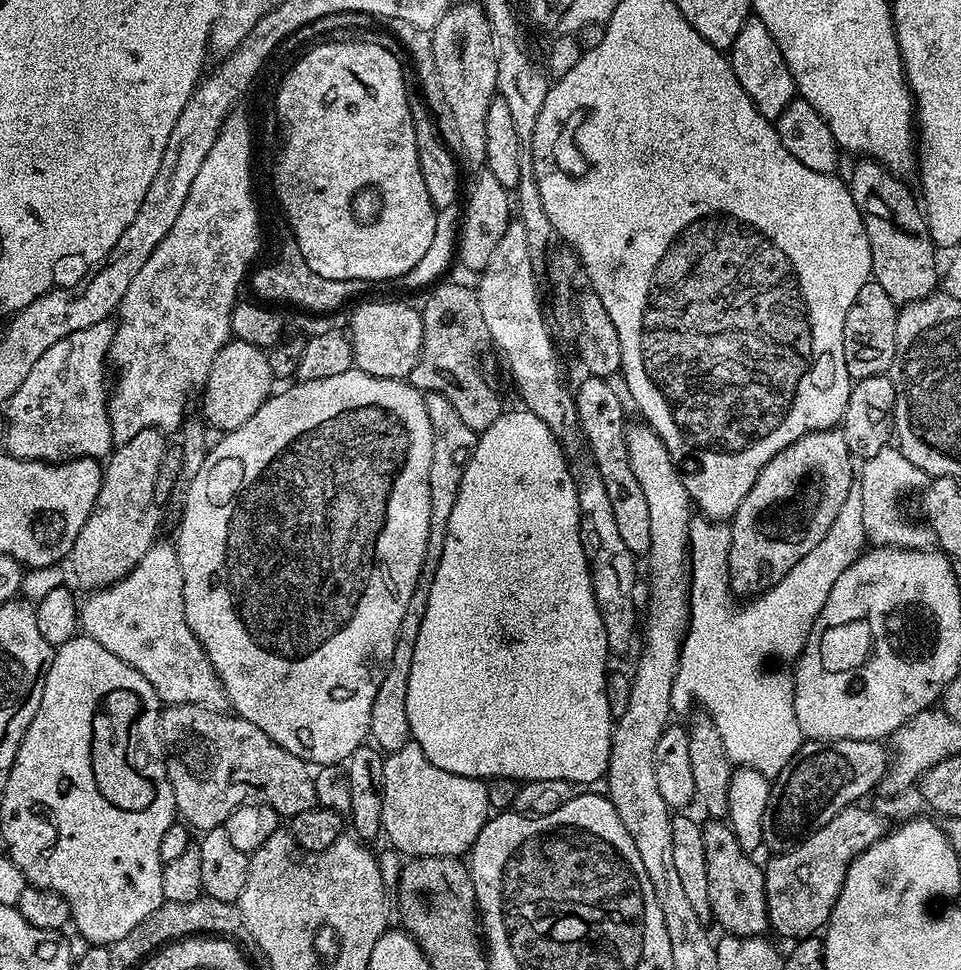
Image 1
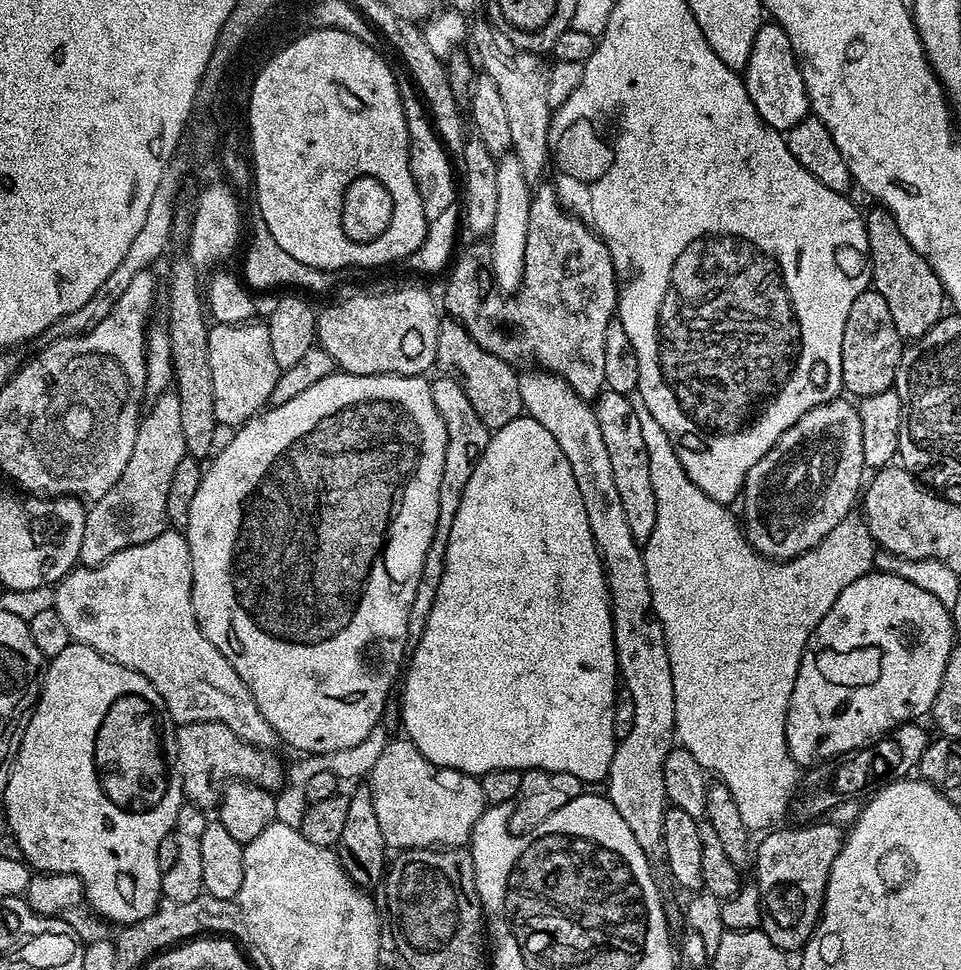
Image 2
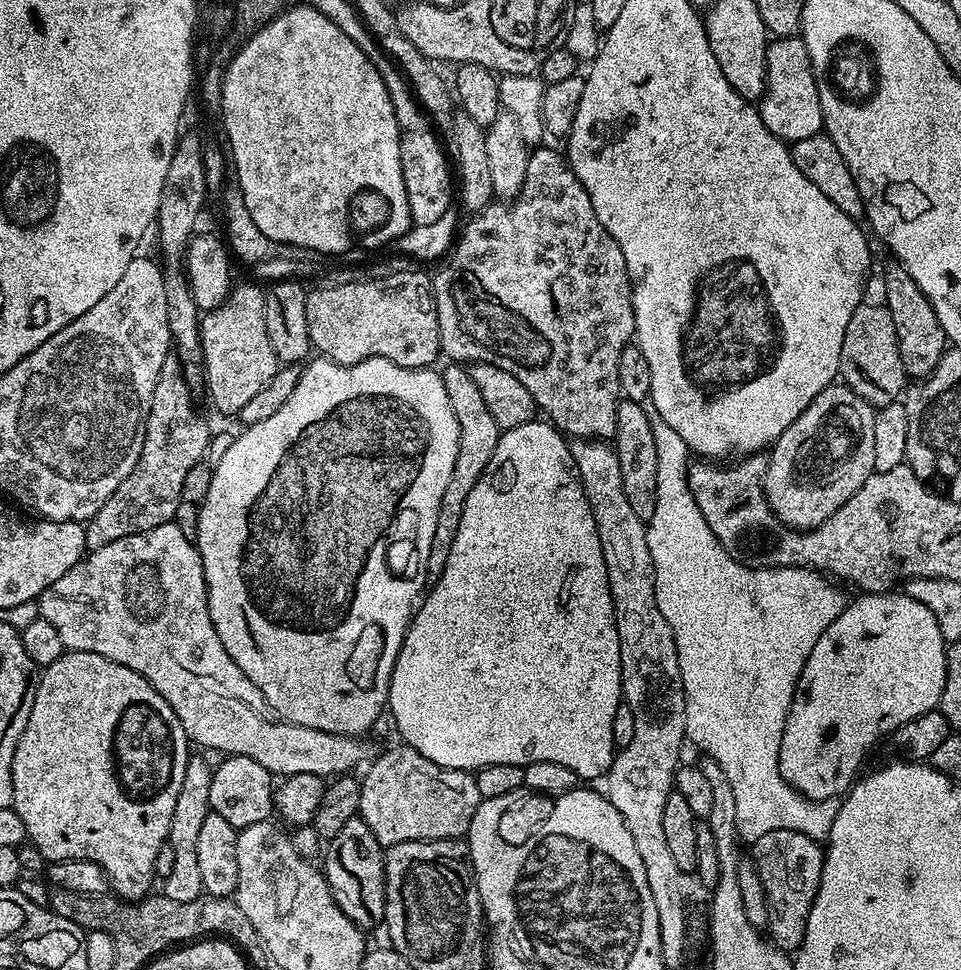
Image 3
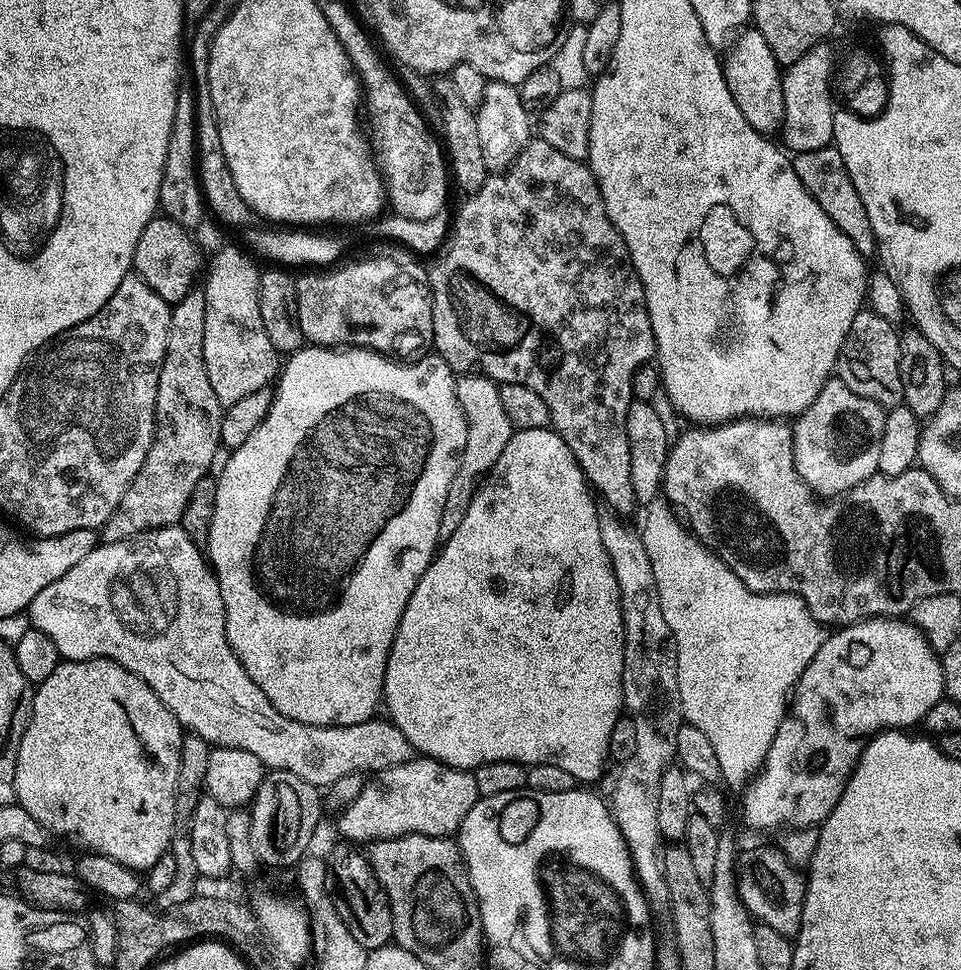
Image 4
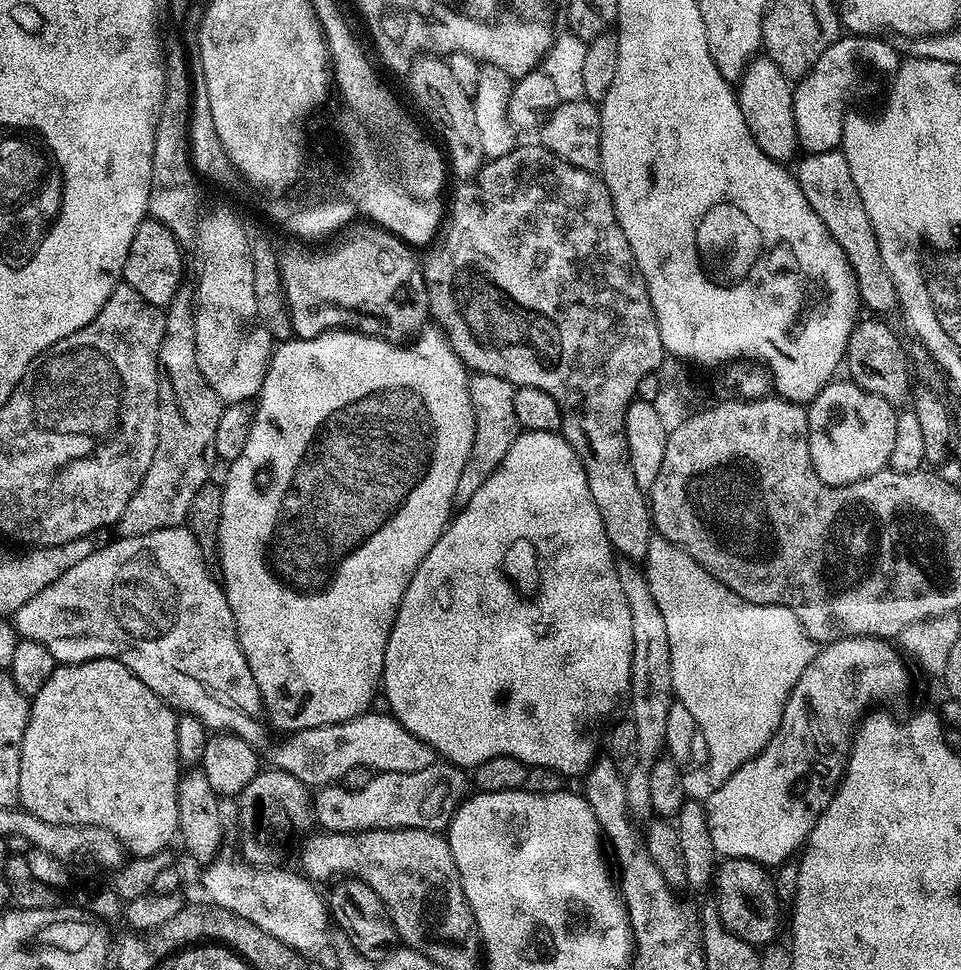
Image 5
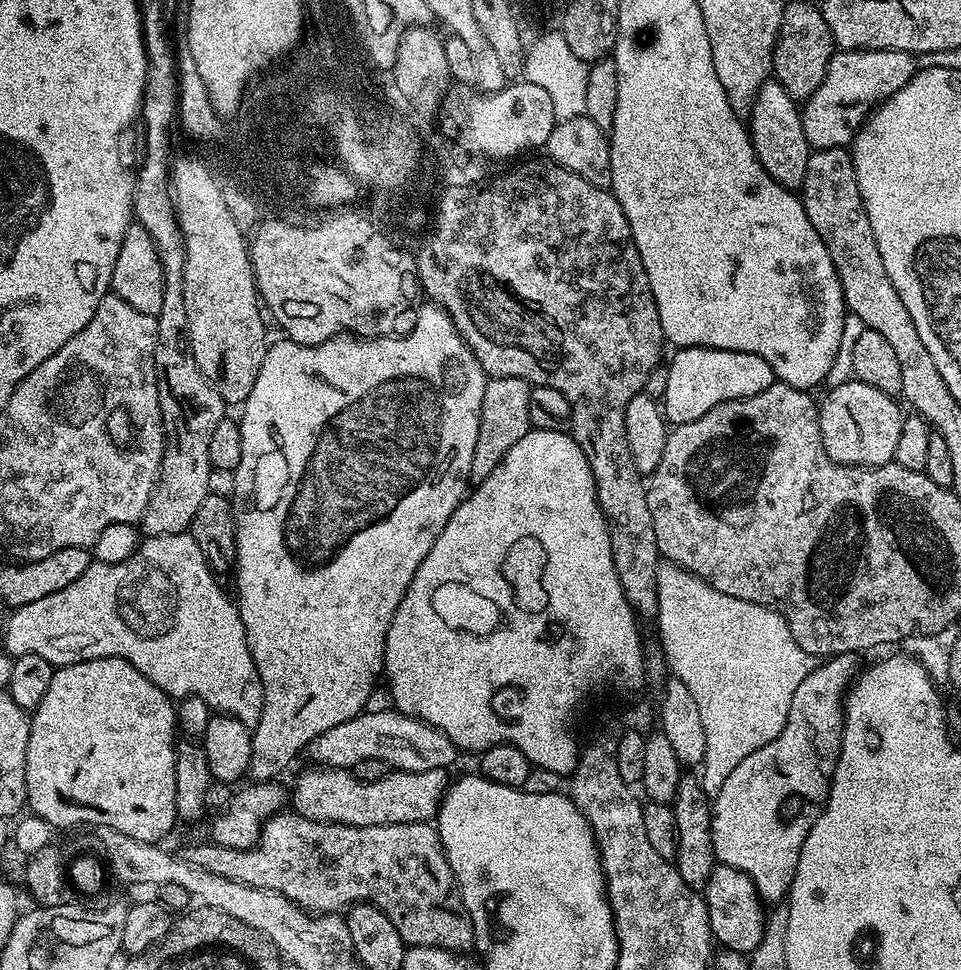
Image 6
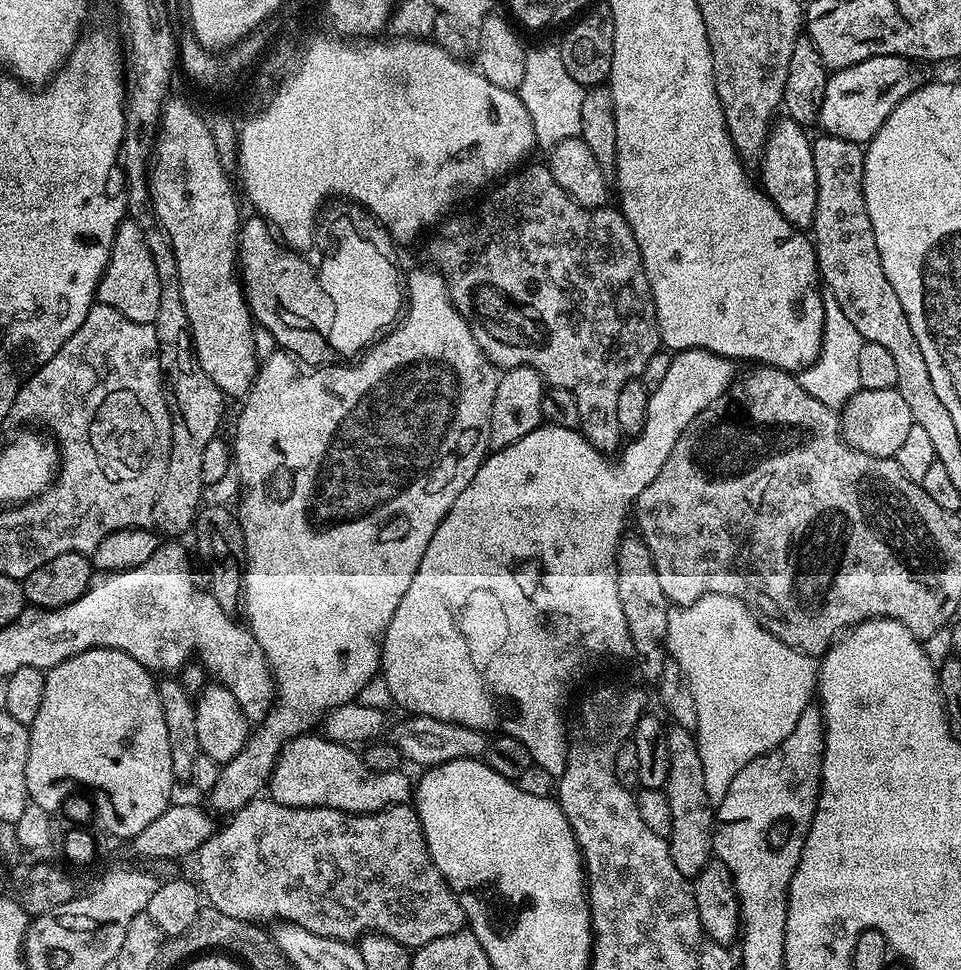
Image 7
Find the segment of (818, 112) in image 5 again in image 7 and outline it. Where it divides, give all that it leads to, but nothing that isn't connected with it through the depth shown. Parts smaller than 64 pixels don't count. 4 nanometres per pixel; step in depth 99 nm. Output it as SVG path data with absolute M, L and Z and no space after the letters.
M879 56L866 58L854 66L837 68L826 82L826 98L822 98L819 127L827 135L846 138L864 146L878 134L878 130L890 118L894 106L902 102L914 90L926 82L923 63L908 60L905 56Z

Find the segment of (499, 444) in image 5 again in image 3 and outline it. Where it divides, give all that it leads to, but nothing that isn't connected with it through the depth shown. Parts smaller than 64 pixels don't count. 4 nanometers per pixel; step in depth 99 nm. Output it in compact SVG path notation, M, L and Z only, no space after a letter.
M448 362L442 368L440 377L446 386L446 398L450 398L450 410L454 410L454 418L458 418L458 458L454 458L454 471L450 474L450 482L442 493L442 506L438 506L438 526L434 526L434 542L430 542L430 558L428 559L428 579L436 581L446 570L446 558L450 558L450 546L454 546L454 534L458 534L458 522L462 522L462 510L466 510L466 497L474 490L474 482L486 470L490 458L494 458L494 446L498 446L501 429L494 422L494 414L486 410L486 402L474 386L471 371L463 363Z

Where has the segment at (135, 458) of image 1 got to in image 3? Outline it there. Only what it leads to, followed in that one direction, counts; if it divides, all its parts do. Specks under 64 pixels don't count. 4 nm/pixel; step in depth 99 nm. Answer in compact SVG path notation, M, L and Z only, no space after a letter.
M168 355L162 366L162 374L158 378L158 386L154 386L154 402L146 422L146 438L142 442L142 454L138 454L138 462L130 474L126 474L126 482L106 498L106 506L98 510L92 519L87 521L86 549L101 548L118 538L133 536L139 532L154 530L154 526L173 523L176 519L178 502L182 498L182 481L193 466L205 459L204 451L208 448L208 424L196 413L196 404L192 401L193 389L188 387L186 378L180 370L180 362L175 355Z

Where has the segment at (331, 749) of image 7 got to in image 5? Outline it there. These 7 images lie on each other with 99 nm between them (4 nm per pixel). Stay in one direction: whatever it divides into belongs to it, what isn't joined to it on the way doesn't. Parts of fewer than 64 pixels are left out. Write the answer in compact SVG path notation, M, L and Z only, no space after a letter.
M437 762L426 770L381 772L373 775L362 790L351 792L343 786L324 786L314 796L314 820L324 832L369 832L375 828L417 828L443 833L470 792L470 776L455 764Z

